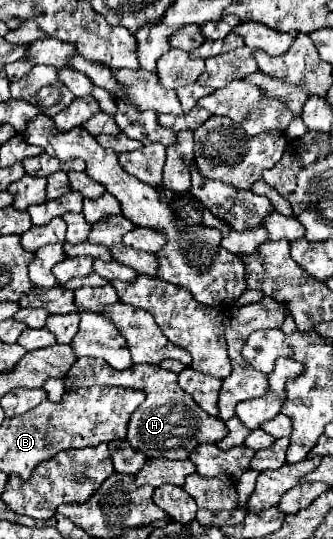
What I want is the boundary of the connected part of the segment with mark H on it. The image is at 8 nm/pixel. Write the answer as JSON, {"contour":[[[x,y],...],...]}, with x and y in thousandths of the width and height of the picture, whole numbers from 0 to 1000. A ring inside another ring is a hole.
{"contour":[[[237,662],[231,673],[207,685],[195,699],[195,722],[273,718],[273,714],[357,714],[381,722],[417,722],[441,733],[429,751],[399,766],[387,781],[381,818],[447,852],[502,848],[502,852],[568,852],[568,840],[598,822],[652,822],[682,807],[676,781],[634,774],[586,751],[580,737],[568,737],[538,714],[532,696],[471,677],[393,677],[393,685],[333,685],[321,670],[297,670],[285,662]]]}

